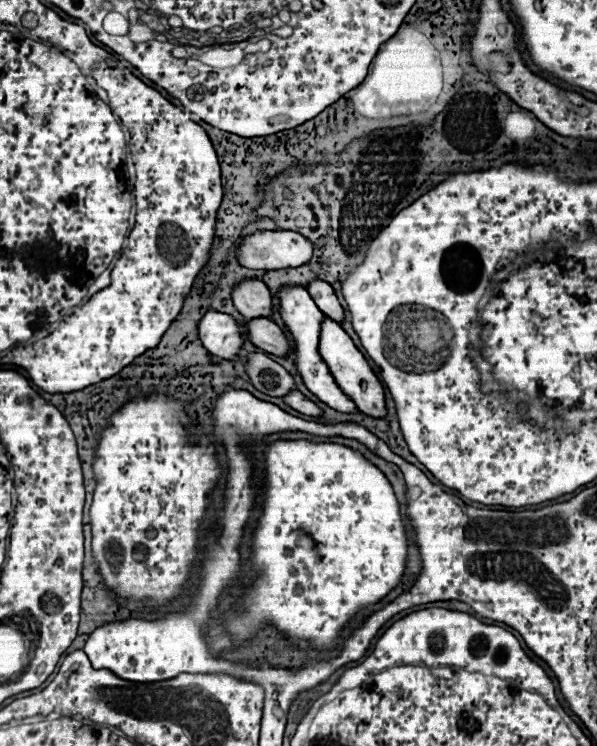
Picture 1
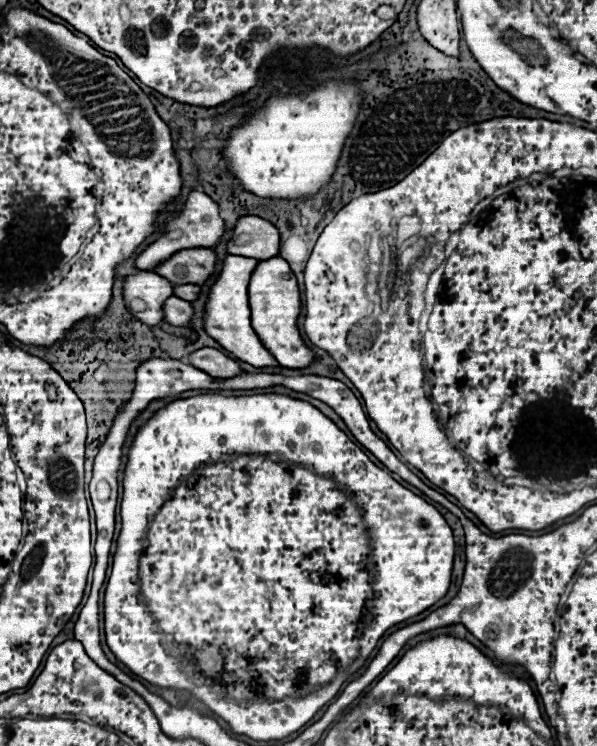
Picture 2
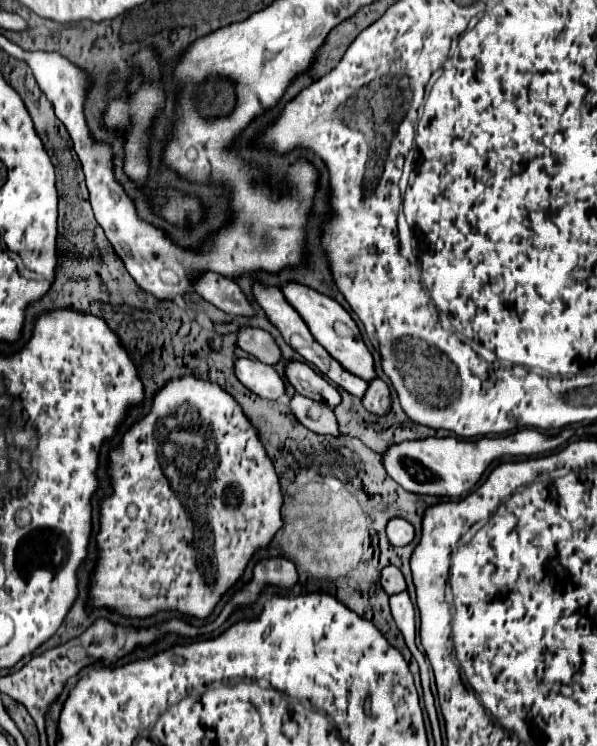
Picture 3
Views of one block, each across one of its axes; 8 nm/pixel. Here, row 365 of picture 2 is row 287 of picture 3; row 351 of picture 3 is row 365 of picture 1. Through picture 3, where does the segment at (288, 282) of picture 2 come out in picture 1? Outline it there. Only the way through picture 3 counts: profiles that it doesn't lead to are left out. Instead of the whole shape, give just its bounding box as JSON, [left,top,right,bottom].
[318,316,386,418]

